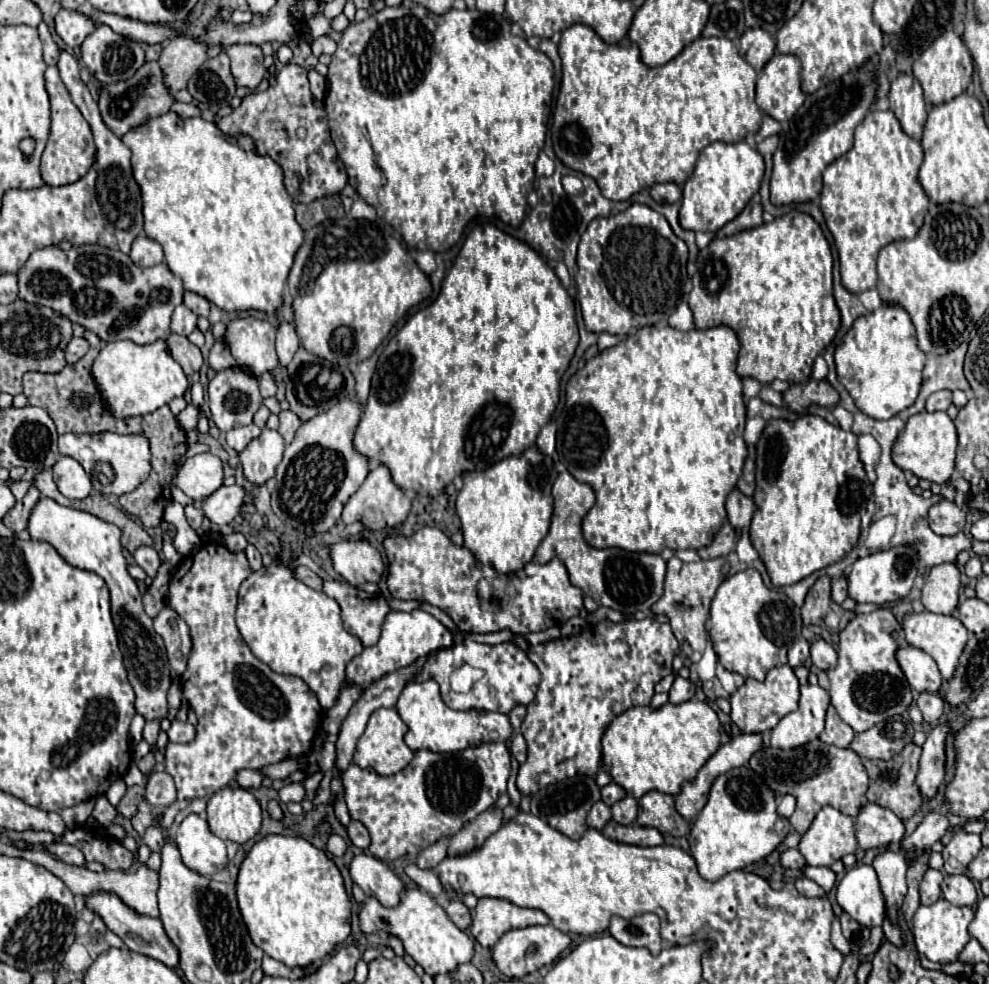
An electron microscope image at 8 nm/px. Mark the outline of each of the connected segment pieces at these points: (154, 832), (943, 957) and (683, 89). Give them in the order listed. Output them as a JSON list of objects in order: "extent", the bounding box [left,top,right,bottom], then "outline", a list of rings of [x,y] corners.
[{"extent":[143,828,165,852],"outline":[[[151,828],[147,830],[147,834],[143,836],[143,842],[149,846],[151,852],[159,852],[159,846],[163,846],[165,838],[163,838],[163,832],[159,828]]]},{"extent":[913,898,973,966],"outline":[[[939,898],[931,906],[919,906],[919,910],[913,916],[913,936],[915,936],[915,946],[919,954],[925,954],[931,962],[939,962],[943,966],[949,962],[955,962],[971,938],[967,932],[967,926],[971,920],[973,920],[971,908],[953,906],[945,898]]]},{"extent":[551,24,761,200],"outline":[[[573,24],[573,26],[569,26],[567,30],[561,32],[559,56],[561,56],[562,61],[561,90],[559,90],[559,96],[557,96],[557,104],[555,104],[555,112],[553,112],[553,124],[551,124],[551,140],[553,140],[555,156],[565,166],[591,176],[597,182],[597,186],[601,188],[601,194],[609,200],[629,200],[635,192],[649,188],[653,184],[659,184],[659,182],[673,182],[677,186],[683,186],[683,182],[691,176],[691,172],[695,168],[699,152],[707,144],[711,144],[711,142],[741,142],[747,134],[755,134],[761,128],[761,110],[755,104],[757,73],[753,70],[751,64],[747,64],[739,56],[737,48],[733,46],[733,42],[729,38],[703,38],[701,36],[695,42],[691,42],[679,56],[675,56],[671,62],[667,62],[665,66],[647,68],[639,58],[639,48],[629,38],[623,38],[615,46],[615,44],[603,42],[595,34],[595,30],[591,30],[589,26]]]}]

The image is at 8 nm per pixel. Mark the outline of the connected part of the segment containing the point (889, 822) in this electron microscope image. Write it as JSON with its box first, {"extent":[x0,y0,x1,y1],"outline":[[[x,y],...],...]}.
{"extent":[855,804,903,848],"outline":[[[865,804],[855,820],[855,832],[859,848],[885,848],[903,838],[903,822],[887,808],[879,804]]]}

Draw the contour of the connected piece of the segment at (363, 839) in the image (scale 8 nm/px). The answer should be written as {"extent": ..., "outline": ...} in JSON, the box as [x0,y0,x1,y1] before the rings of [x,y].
{"extent":[347,822,371,848],"outline":[[[351,822],[349,828],[347,828],[347,834],[351,838],[351,842],[357,846],[357,848],[369,848],[371,844],[371,838],[369,838],[369,832],[367,828],[361,824],[361,822]]]}

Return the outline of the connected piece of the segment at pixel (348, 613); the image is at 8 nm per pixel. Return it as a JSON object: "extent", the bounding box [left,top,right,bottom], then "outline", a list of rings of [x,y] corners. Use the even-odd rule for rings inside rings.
{"extent":[323,580,389,642],"outline":[[[329,580],[323,584],[323,592],[333,598],[341,608],[345,630],[357,636],[361,642],[377,642],[379,630],[389,614],[387,600],[381,592],[369,594],[345,580]]]}

